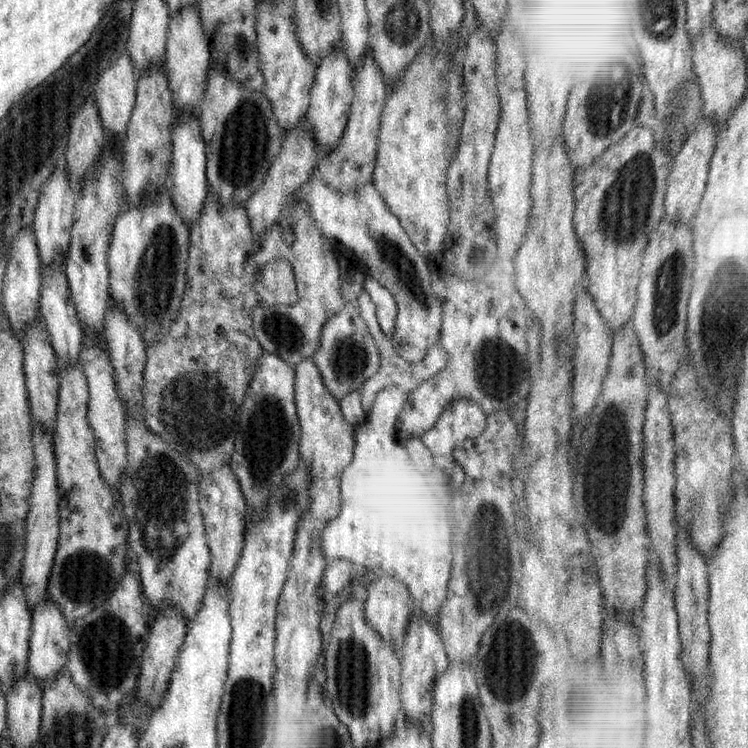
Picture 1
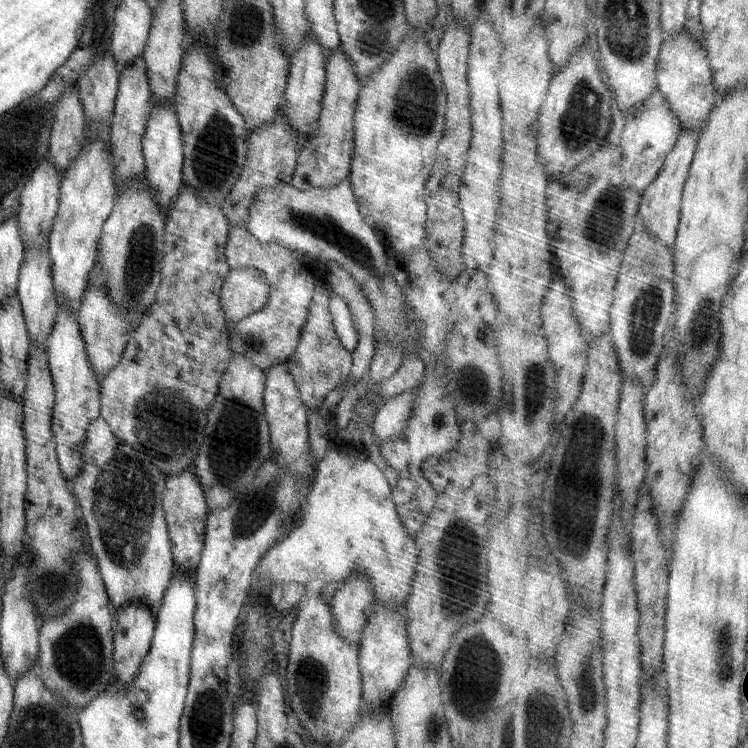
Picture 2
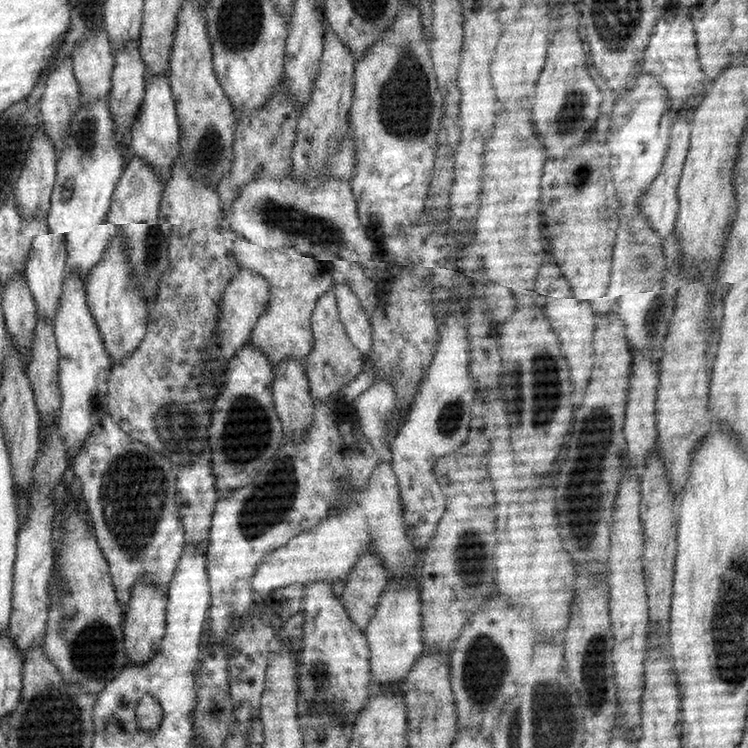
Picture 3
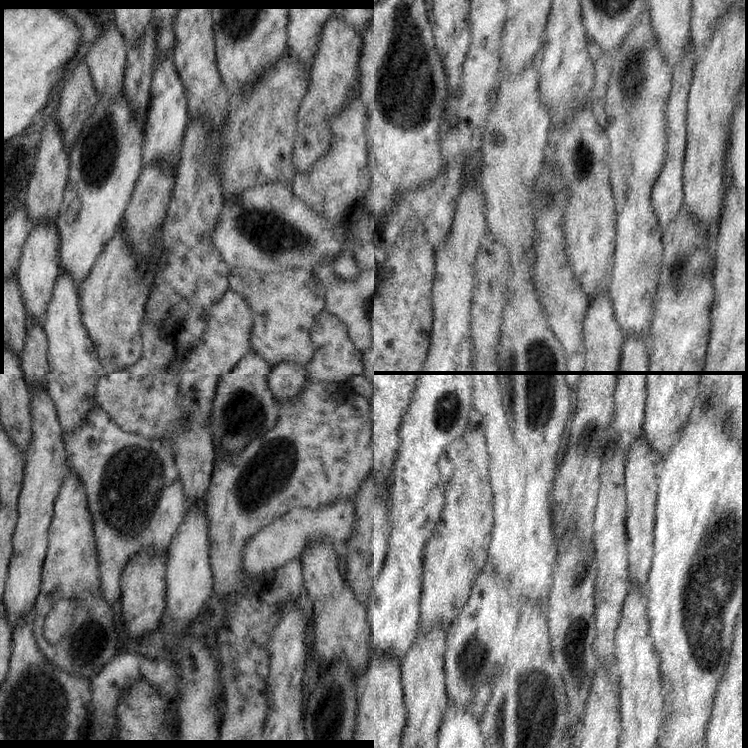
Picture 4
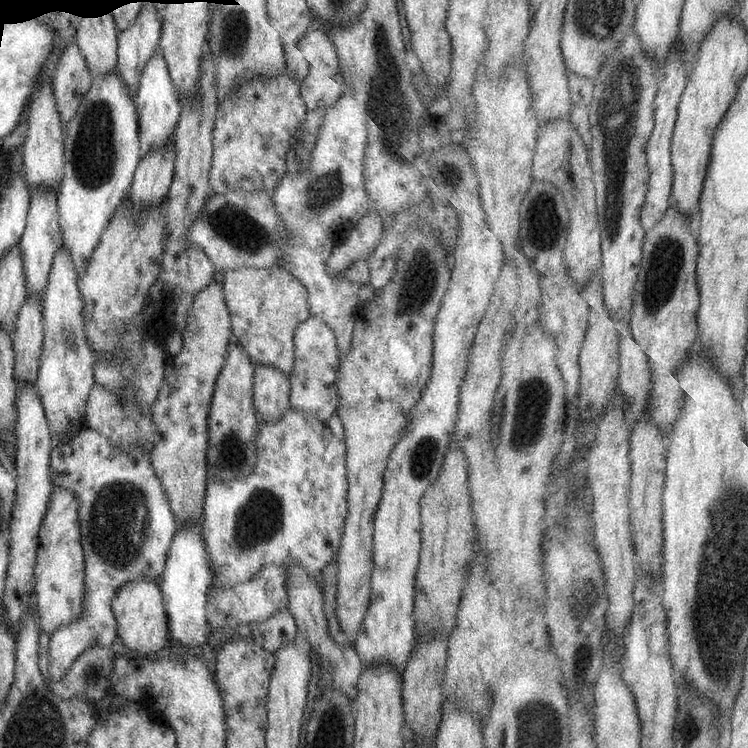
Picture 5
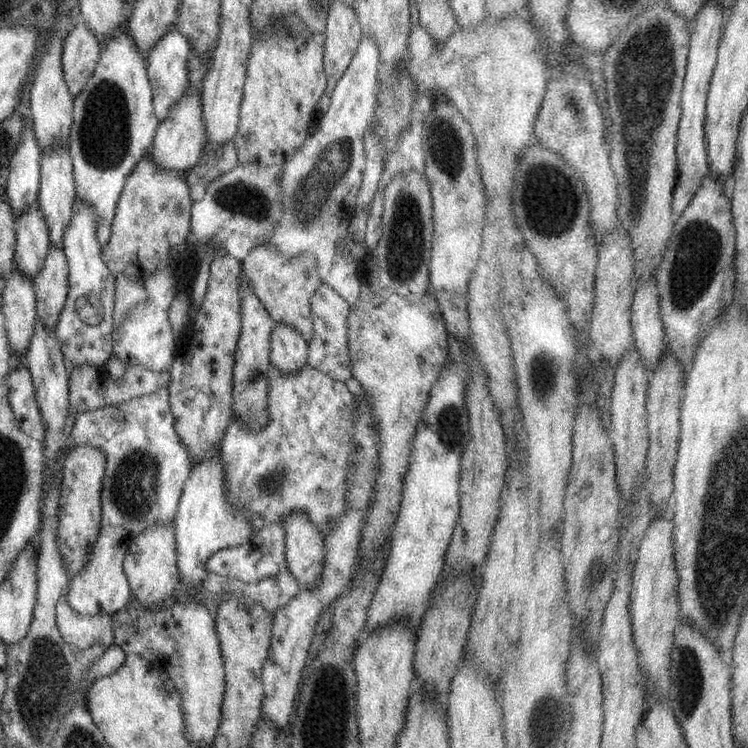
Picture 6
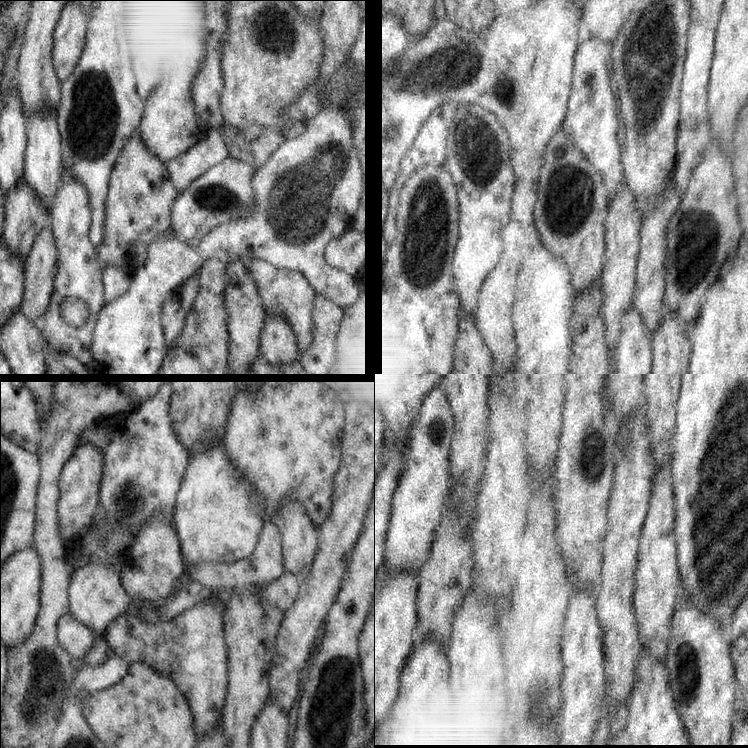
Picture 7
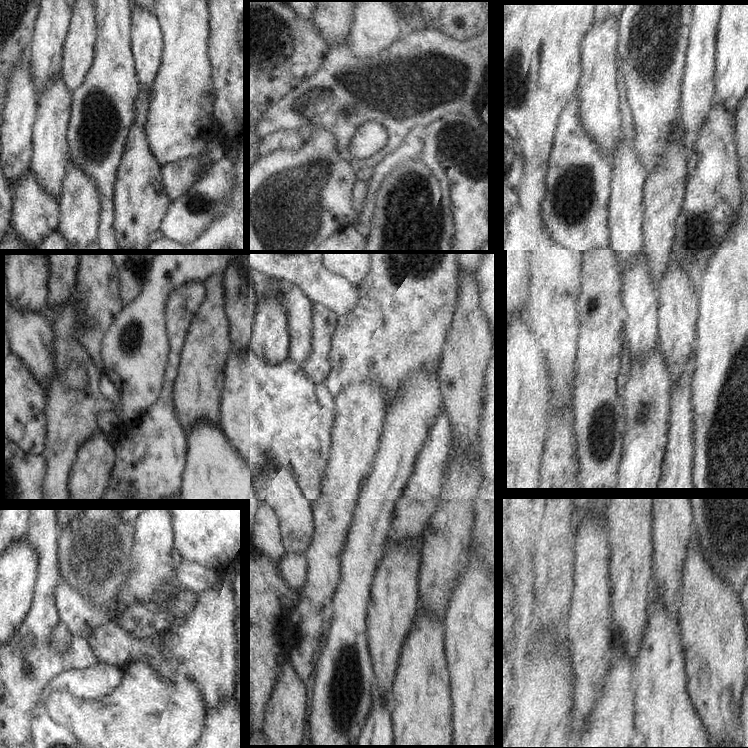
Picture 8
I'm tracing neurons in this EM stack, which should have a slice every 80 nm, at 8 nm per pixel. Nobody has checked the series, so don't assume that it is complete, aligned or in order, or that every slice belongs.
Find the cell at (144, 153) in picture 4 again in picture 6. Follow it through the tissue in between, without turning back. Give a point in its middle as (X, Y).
(167, 63)

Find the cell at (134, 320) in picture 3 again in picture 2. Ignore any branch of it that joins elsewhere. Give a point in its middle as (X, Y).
(104, 334)

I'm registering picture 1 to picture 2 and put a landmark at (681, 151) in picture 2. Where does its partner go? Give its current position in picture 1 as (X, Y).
(709, 119)

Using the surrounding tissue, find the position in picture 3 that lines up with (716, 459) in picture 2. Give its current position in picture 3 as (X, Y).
(723, 459)

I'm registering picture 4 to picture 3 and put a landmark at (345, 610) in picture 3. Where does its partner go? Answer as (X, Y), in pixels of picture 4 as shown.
(347, 594)

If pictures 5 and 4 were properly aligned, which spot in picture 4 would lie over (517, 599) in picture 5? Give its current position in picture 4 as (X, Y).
(525, 568)

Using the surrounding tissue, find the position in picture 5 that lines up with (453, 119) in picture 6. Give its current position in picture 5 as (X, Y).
(459, 144)

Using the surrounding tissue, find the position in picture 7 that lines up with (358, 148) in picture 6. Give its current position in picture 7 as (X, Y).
(356, 152)

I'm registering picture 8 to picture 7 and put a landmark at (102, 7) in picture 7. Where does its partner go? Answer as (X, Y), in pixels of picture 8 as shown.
(107, 22)

